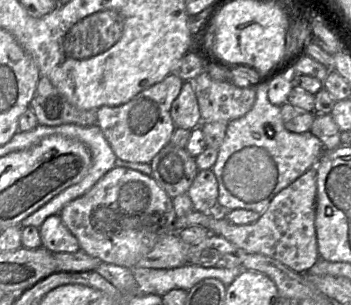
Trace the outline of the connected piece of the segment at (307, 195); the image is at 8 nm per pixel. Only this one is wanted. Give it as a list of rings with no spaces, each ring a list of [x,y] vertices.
[[[309,169],[288,187],[281,190],[270,202],[260,218],[252,224],[235,225],[224,214],[191,211],[176,217],[174,231],[190,226],[203,226],[212,234],[221,236],[247,253],[256,253],[273,258],[291,270],[306,273],[320,258],[315,228],[317,200],[317,172]]]

